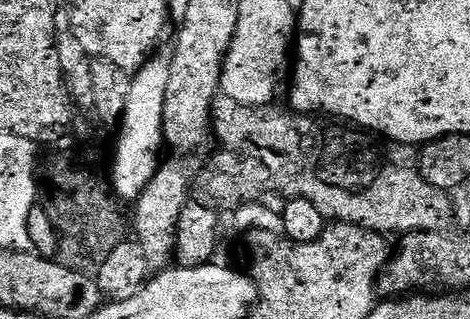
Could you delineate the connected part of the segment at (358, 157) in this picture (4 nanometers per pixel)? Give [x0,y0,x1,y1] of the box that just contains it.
[197,97,452,237]

